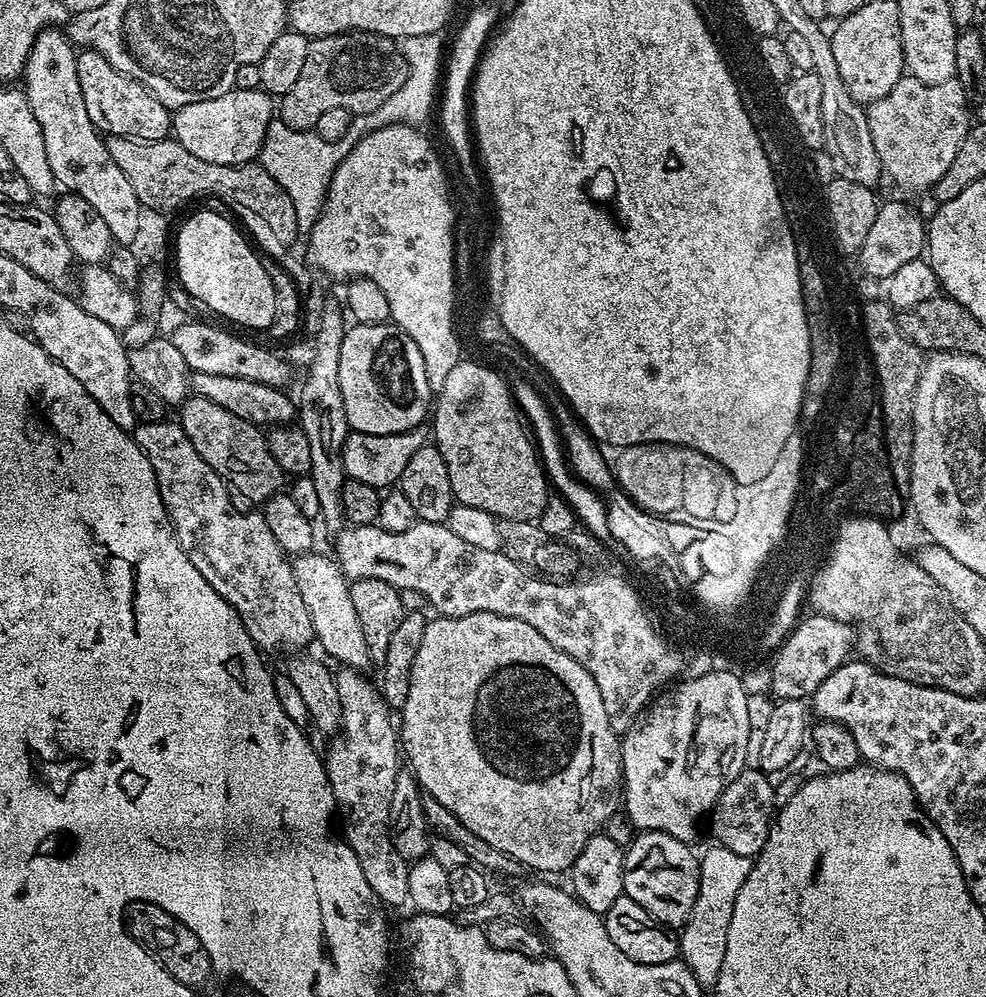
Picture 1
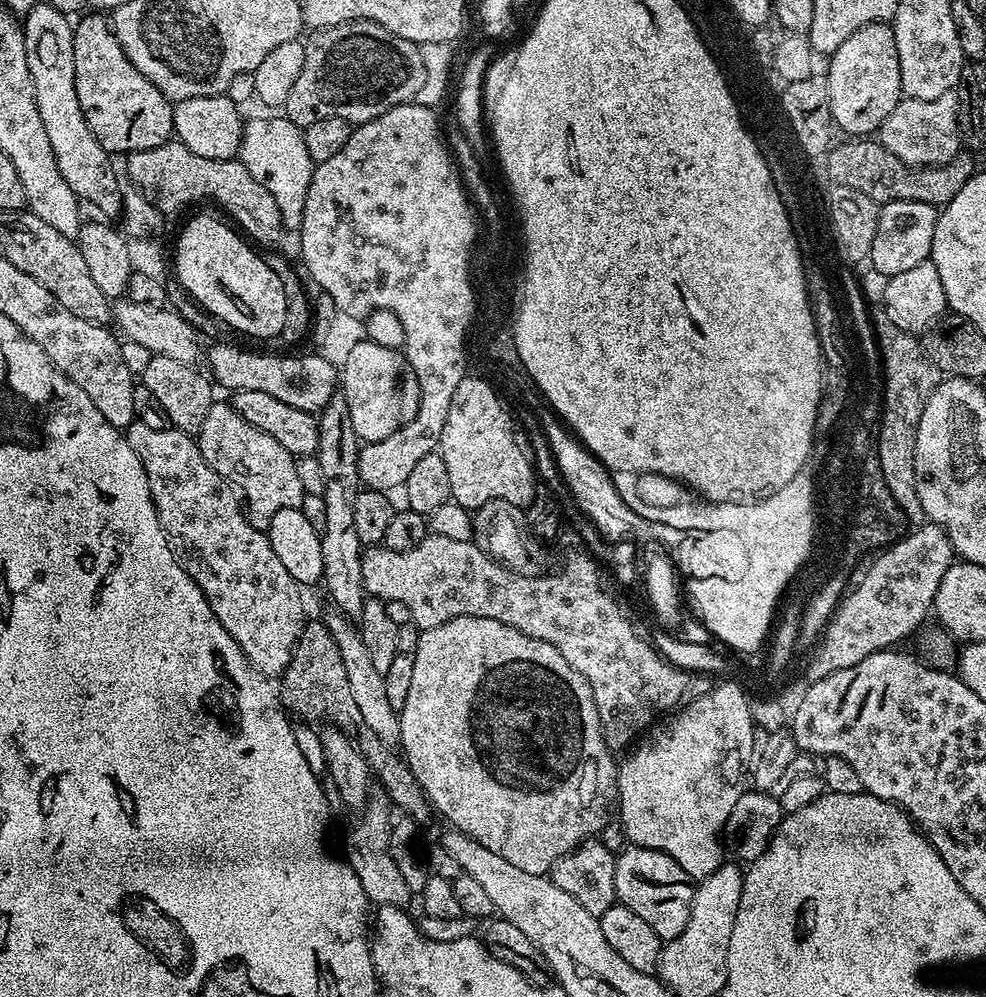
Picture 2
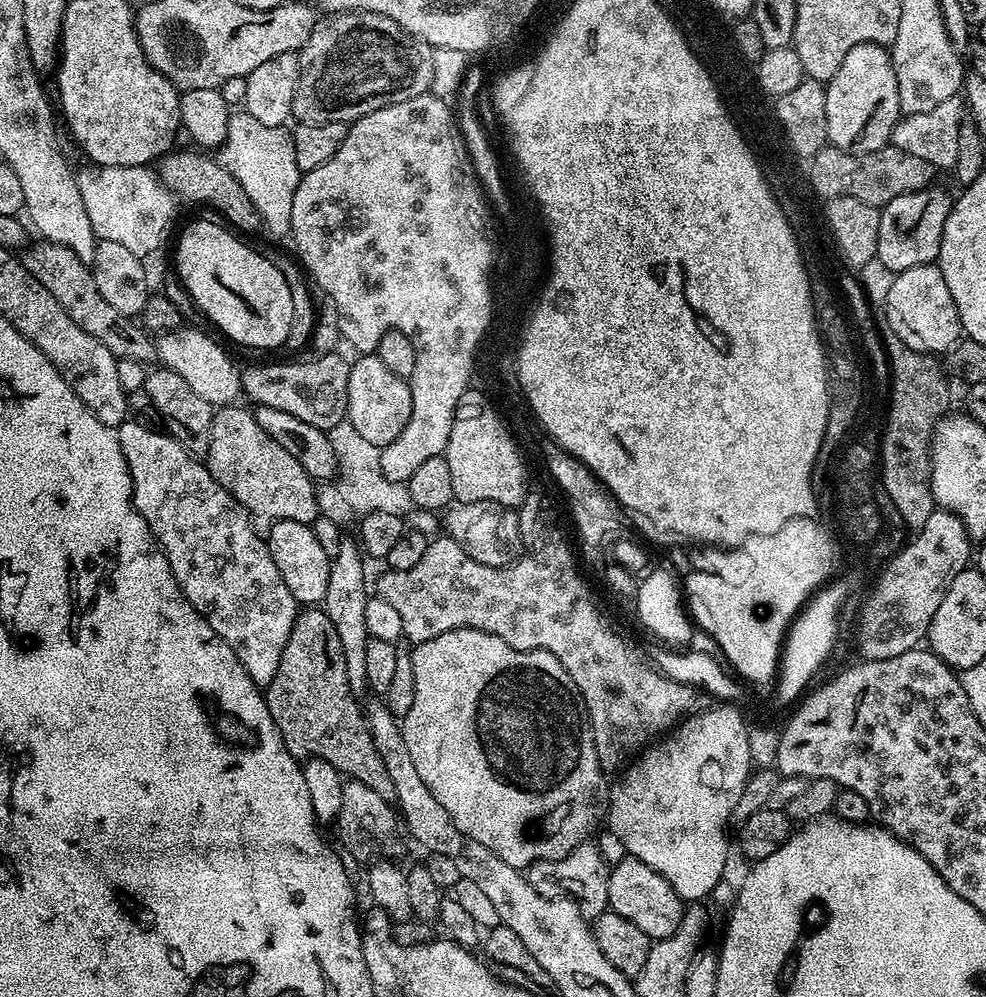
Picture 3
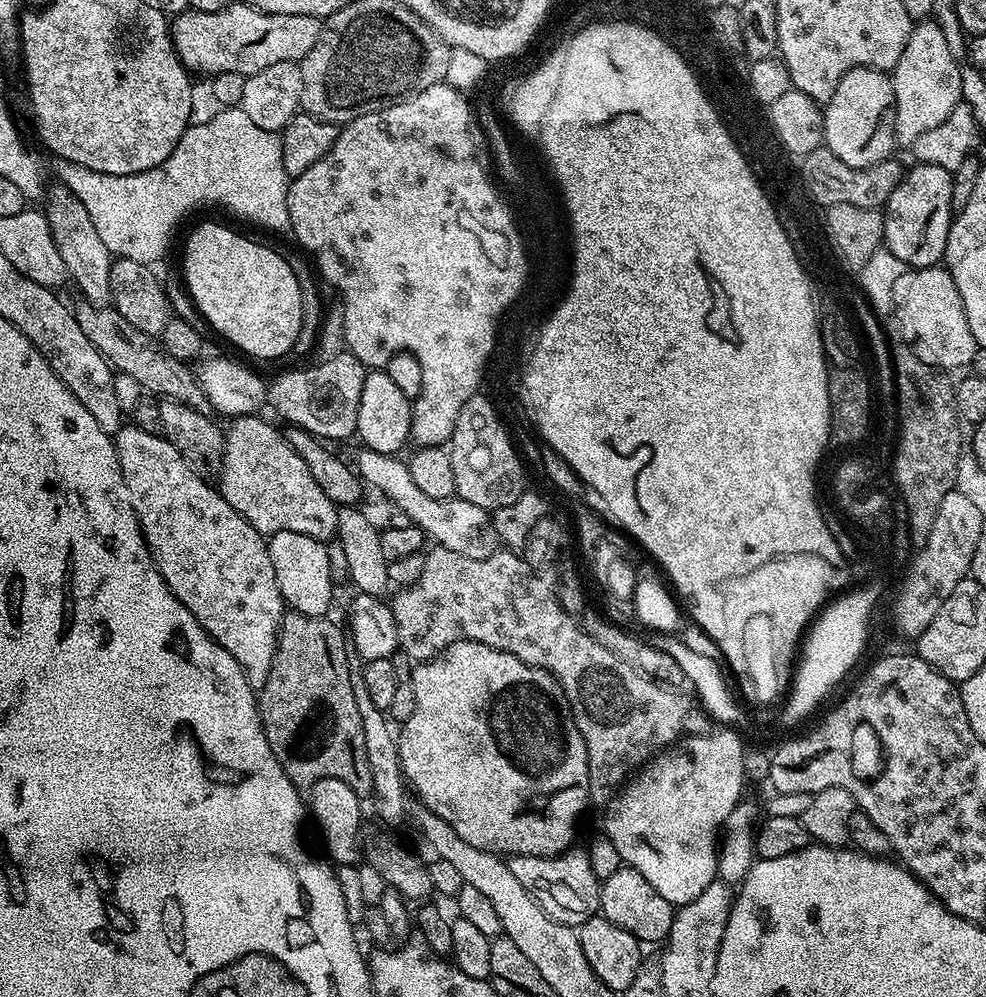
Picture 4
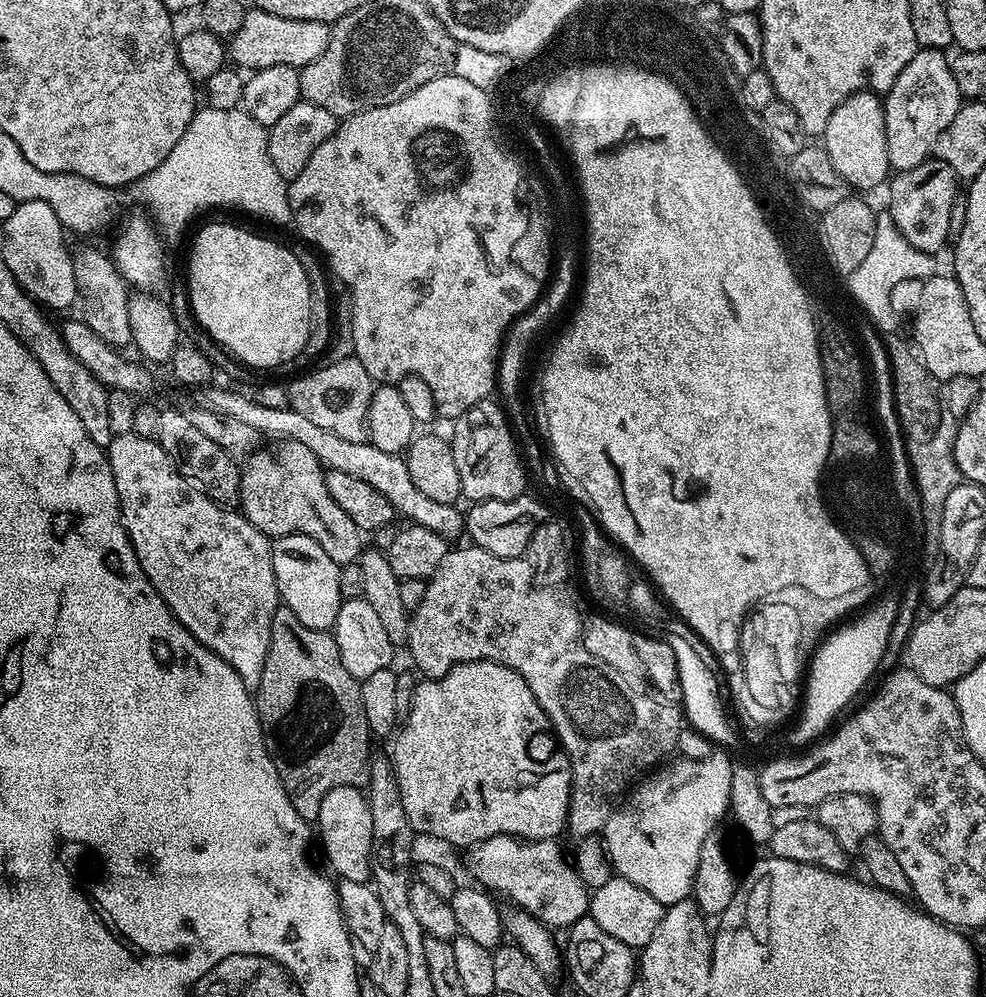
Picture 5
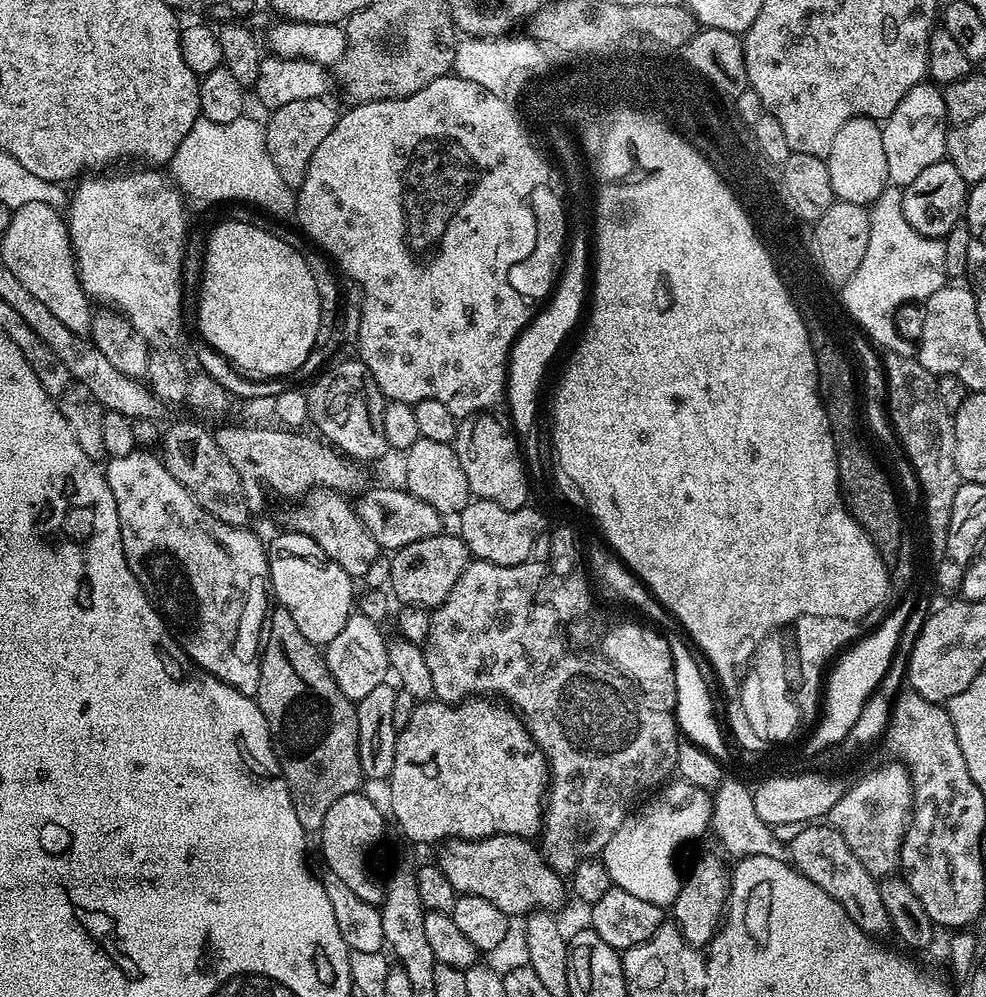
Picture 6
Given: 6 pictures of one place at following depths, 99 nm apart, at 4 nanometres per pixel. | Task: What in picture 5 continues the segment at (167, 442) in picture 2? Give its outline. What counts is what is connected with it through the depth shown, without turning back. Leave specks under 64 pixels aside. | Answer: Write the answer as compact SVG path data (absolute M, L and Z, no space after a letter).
M131 431L113 435L110 446L106 451L110 462L110 470L114 474L114 486L118 490L120 519L126 534L130 538L130 542L134 546L134 554L138 558L146 578L152 583L156 593L164 599L166 606L174 614L176 621L182 626L186 626L186 630L190 630L190 634L199 644L206 646L211 652L218 654L218 658L222 658L227 662L238 674L238 678L242 678L242 682L249 690L256 689L258 682L262 682L262 670L266 666L266 654L270 646L270 626L280 604L280 595L276 589L276 579L274 578L272 540L265 536L262 530L258 530L253 526L239 511L222 504L216 504L203 490L197 488L191 480L187 480L187 478L180 475L179 470L176 469L174 462L170 458L170 454L166 454L166 450L162 450L162 446L157 440L142 438L137 432Z

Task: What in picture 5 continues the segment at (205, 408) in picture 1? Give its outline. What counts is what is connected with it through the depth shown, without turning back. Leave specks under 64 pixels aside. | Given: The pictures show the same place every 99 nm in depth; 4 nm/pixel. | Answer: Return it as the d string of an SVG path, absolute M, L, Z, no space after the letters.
M280 440L277 445L272 449L261 447L247 457L248 465L243 465L240 474L239 511L269 538L302 534L314 538L336 564L357 563L366 544L365 537L359 526L350 522L350 514L330 498L324 481L324 465L302 442Z

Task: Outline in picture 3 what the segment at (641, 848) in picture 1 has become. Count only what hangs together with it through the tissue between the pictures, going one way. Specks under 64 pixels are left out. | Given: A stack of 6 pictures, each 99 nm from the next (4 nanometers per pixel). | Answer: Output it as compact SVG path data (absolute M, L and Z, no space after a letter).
M626 855L624 860L611 865L608 881L608 907L626 922L634 922L642 934L646 934L649 940L655 942L665 940L678 930L686 911L685 901L677 894L676 888L670 886L670 882L658 870L650 870L646 862L638 858Z

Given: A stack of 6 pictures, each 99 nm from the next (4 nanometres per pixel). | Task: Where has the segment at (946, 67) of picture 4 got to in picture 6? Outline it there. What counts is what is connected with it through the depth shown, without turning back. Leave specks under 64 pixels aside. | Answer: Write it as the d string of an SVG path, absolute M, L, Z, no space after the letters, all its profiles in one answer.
M935 83L915 84L898 102L894 114L883 121L882 147L886 153L886 170L889 181L896 186L908 185L928 166L945 159L948 150L950 121L946 114L943 91Z

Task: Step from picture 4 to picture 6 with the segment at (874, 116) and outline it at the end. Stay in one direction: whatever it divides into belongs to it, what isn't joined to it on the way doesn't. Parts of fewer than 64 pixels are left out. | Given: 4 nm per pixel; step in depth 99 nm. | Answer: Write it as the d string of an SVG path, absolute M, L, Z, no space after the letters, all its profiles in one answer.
M859 116L846 122L846 126L842 126L838 134L834 134L834 146L830 146L826 159L830 170L832 195L836 200L871 206L878 194L882 194L882 190L889 187L886 153L882 147L883 133L884 129L877 121Z

